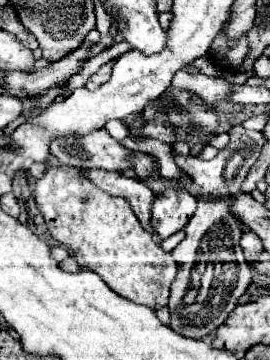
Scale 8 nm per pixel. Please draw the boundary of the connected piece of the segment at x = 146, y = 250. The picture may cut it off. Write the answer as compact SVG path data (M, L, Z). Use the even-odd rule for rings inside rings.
M49 166L45 174L35 180L33 198L51 236L71 248L77 262L83 268L97 272L119 296L149 308L165 306L169 286L177 274L173 256L163 252L153 236L141 228L127 200L103 192L81 172L83 168L75 166Z

